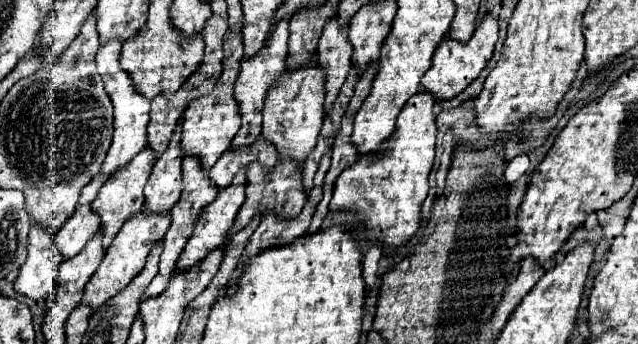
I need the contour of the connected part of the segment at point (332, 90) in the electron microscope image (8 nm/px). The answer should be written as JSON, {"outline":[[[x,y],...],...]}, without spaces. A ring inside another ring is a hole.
{"outline":[[[338,17],[326,21],[320,43],[318,43],[318,61],[326,69],[326,113],[332,109],[332,103],[344,83],[352,59],[352,45],[348,41],[348,27],[338,23]]]}

